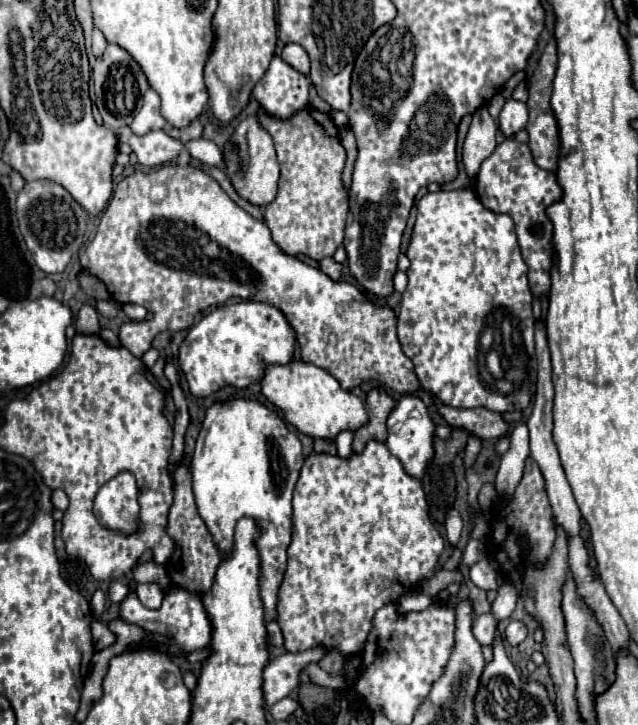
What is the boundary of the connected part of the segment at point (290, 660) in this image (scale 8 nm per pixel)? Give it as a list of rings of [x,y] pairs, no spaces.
[[[307,649],[303,653],[283,653],[273,659],[263,671],[263,699],[271,707],[279,699],[287,697],[297,687],[301,669],[309,663],[317,663],[325,657],[325,649]]]

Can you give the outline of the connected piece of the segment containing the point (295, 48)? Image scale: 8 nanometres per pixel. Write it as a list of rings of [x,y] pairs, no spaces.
[[[297,43],[285,45],[283,53],[281,53],[281,59],[285,63],[289,63],[293,69],[297,69],[299,73],[309,75],[309,55],[301,45],[297,45]]]

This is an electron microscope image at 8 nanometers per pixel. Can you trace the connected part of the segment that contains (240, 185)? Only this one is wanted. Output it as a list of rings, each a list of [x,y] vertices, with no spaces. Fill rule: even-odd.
[[[255,115],[245,117],[235,127],[231,139],[223,145],[223,167],[235,191],[251,205],[263,207],[275,199],[277,183],[279,183],[279,163],[277,163],[271,135],[265,129],[261,129]],[[247,135],[249,135],[249,151],[247,151]]]

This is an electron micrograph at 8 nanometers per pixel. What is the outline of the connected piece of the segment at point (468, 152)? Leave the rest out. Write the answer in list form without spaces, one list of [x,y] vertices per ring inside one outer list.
[[[481,107],[473,113],[473,121],[463,145],[463,165],[469,179],[473,179],[479,173],[481,161],[485,161],[485,157],[493,153],[495,145],[497,145],[497,123],[489,115],[487,107]]]

